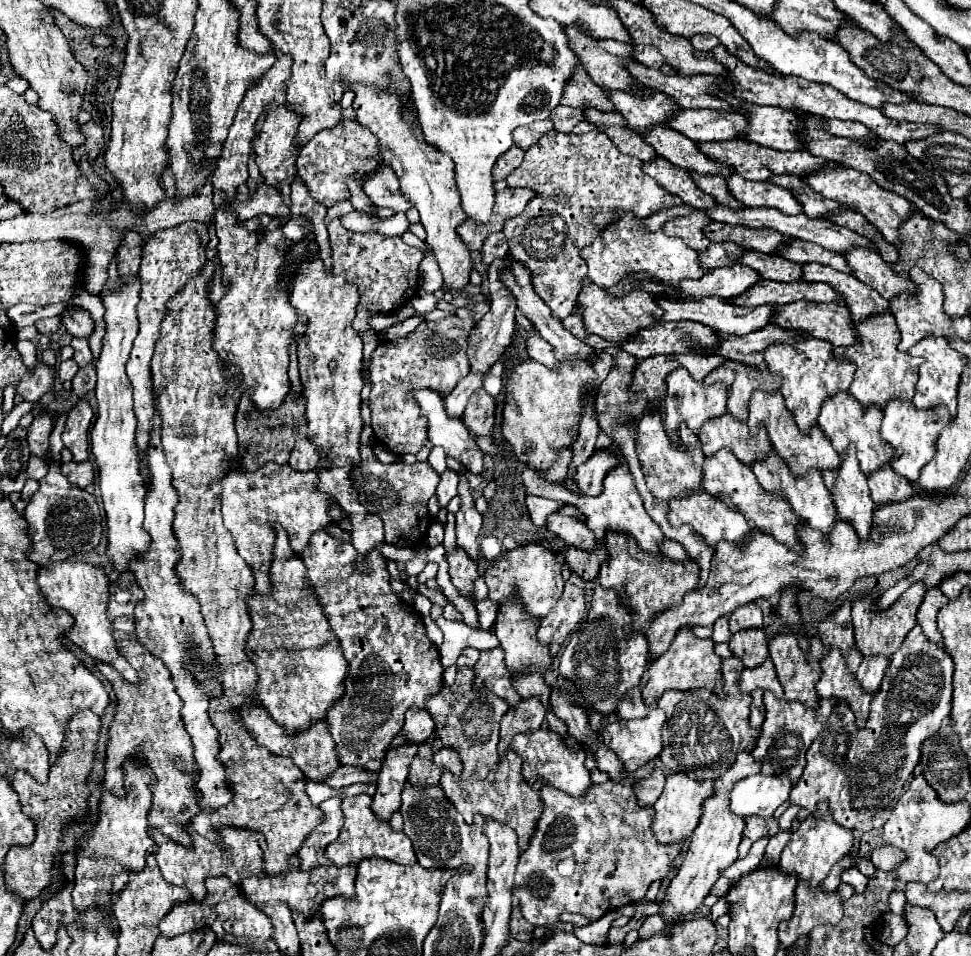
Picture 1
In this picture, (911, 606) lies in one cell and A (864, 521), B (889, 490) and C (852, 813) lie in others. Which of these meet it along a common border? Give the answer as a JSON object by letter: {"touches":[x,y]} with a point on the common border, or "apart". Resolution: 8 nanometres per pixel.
{"A":"apart","B":"apart","C":{"touches":[904,639]}}

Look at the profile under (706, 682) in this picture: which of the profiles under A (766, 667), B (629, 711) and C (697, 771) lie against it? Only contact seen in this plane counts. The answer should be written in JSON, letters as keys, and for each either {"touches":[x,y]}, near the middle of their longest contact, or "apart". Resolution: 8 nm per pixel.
{"A":"apart","B":{"touches":[643,700]},"C":{"touches":[699,688]}}

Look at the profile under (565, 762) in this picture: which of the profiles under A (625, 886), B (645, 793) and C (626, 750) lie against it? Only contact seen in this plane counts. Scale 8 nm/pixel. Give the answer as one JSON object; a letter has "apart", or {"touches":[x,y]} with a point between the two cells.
{"A":{"touches":[569,794]},"B":"apart","C":"apart"}

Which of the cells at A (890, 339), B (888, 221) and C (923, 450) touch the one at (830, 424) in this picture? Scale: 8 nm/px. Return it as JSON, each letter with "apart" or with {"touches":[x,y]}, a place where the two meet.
{"A":{"touches":[861,404]},"B":"apart","C":{"touches":[886,440]}}

